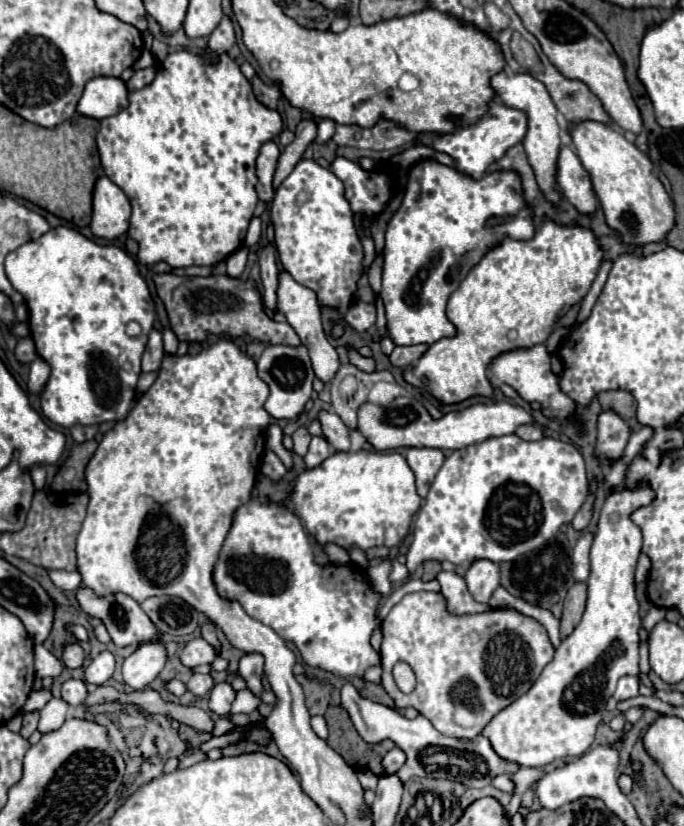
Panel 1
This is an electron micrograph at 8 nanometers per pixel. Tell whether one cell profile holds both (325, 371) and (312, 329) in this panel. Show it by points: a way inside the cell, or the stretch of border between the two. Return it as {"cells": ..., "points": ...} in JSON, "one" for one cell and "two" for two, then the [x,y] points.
{"cells":"one","points":[[318,350]]}

